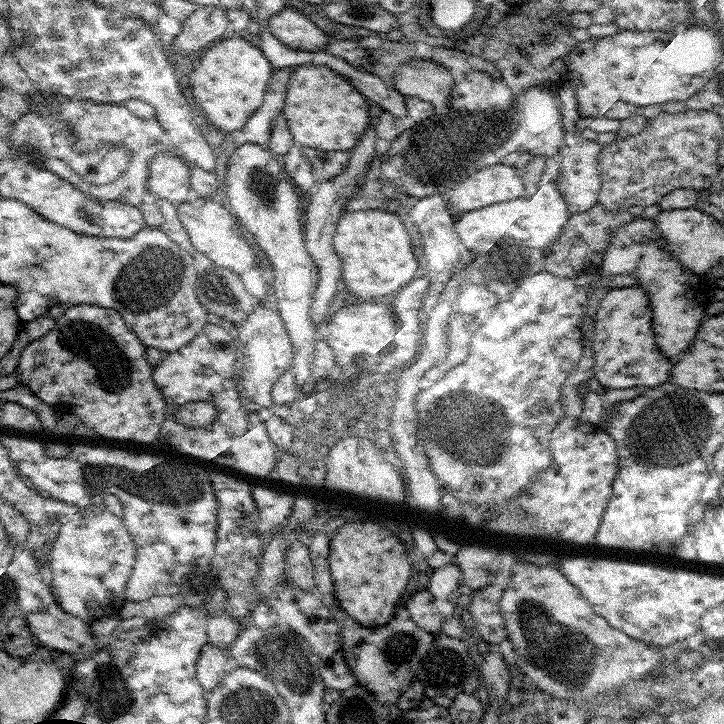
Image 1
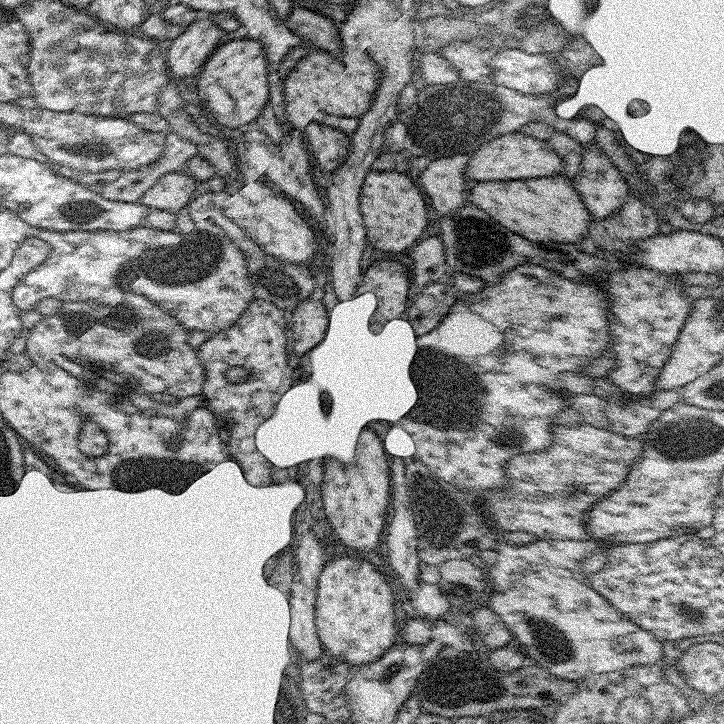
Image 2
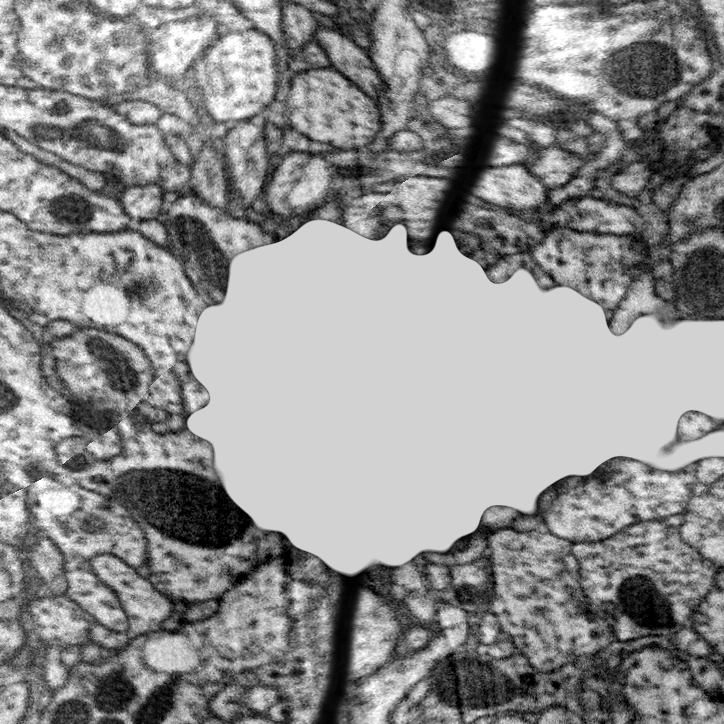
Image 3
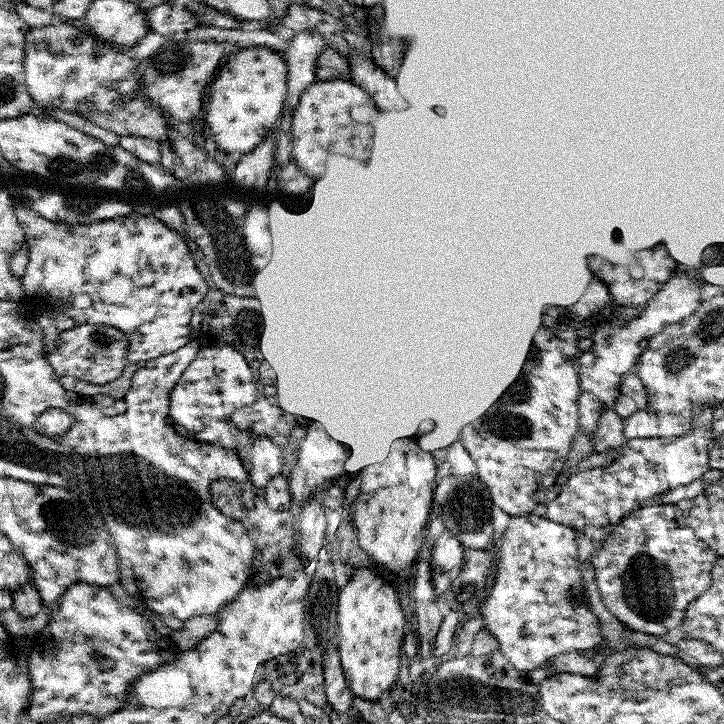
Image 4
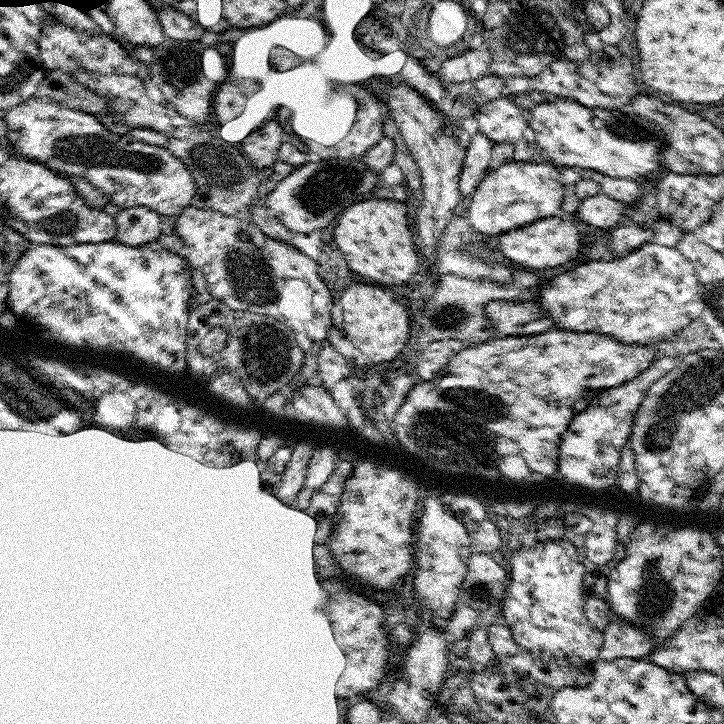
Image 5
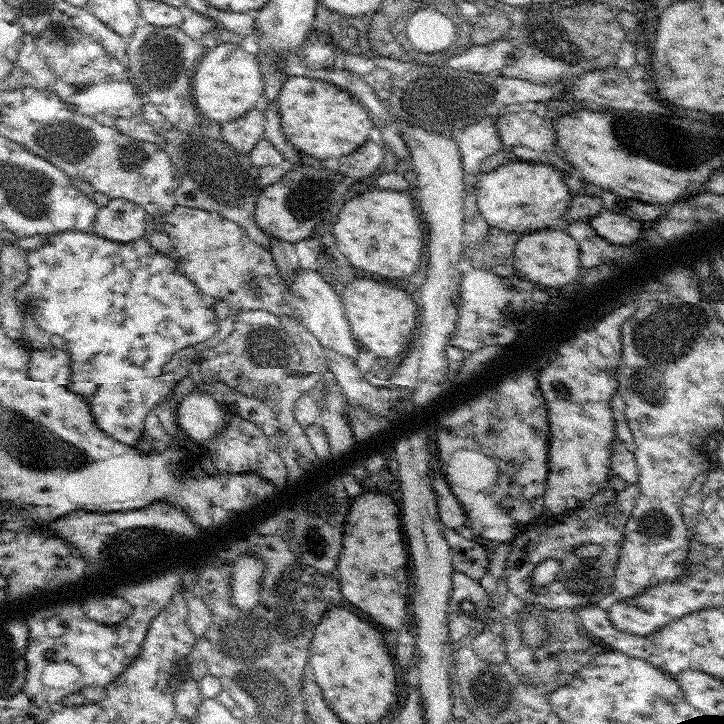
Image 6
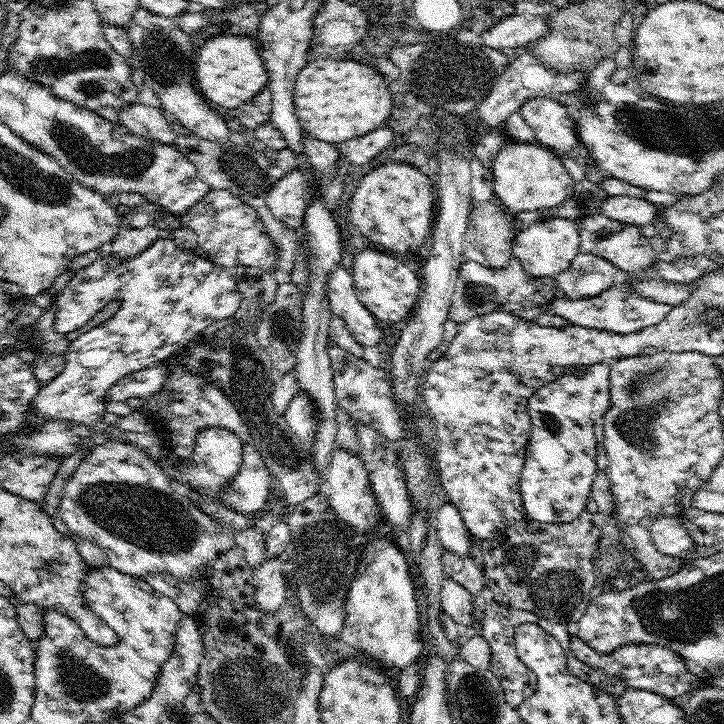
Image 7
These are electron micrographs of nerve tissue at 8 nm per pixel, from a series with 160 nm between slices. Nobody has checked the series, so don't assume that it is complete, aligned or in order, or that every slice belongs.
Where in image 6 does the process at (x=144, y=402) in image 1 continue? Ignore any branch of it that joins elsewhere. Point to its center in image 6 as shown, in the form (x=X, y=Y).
(x=51, y=369)

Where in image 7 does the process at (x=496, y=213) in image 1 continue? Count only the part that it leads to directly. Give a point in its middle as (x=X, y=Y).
(x=546, y=250)

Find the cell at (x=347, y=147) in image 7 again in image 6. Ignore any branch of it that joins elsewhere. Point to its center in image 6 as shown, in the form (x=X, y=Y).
(x=360, y=165)

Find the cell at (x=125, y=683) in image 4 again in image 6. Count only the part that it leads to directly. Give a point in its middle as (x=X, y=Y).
(x=91, y=653)

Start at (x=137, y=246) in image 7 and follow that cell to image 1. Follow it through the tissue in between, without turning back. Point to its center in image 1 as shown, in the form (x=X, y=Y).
(x=170, y=177)

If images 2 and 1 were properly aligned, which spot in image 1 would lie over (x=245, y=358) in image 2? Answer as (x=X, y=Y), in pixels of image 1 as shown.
(x=200, y=392)

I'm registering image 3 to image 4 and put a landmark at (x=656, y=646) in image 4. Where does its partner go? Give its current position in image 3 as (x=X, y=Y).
(x=645, y=646)

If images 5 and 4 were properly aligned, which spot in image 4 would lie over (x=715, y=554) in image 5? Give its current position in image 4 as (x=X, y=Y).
(x=701, y=547)

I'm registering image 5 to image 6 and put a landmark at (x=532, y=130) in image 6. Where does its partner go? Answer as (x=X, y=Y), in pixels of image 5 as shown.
(x=529, y=127)

